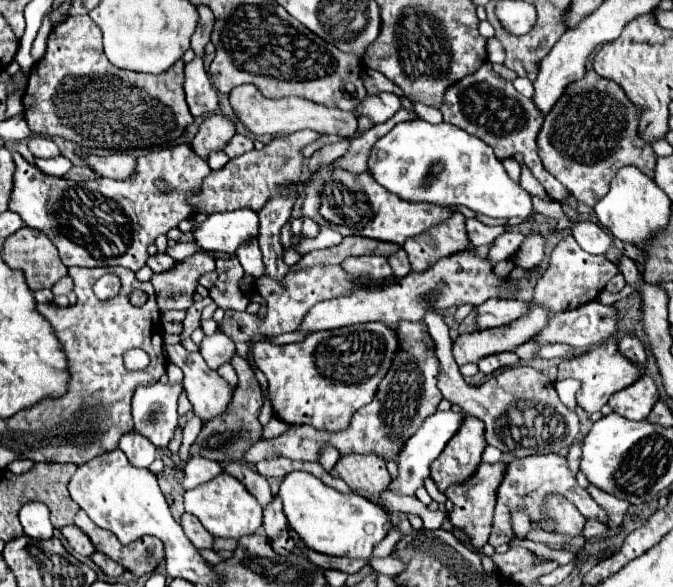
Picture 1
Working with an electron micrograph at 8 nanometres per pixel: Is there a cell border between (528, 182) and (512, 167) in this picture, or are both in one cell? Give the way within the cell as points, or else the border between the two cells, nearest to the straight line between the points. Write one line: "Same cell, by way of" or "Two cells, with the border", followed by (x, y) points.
Two cells, with the border (519, 183), (522, 173), (522, 166)

